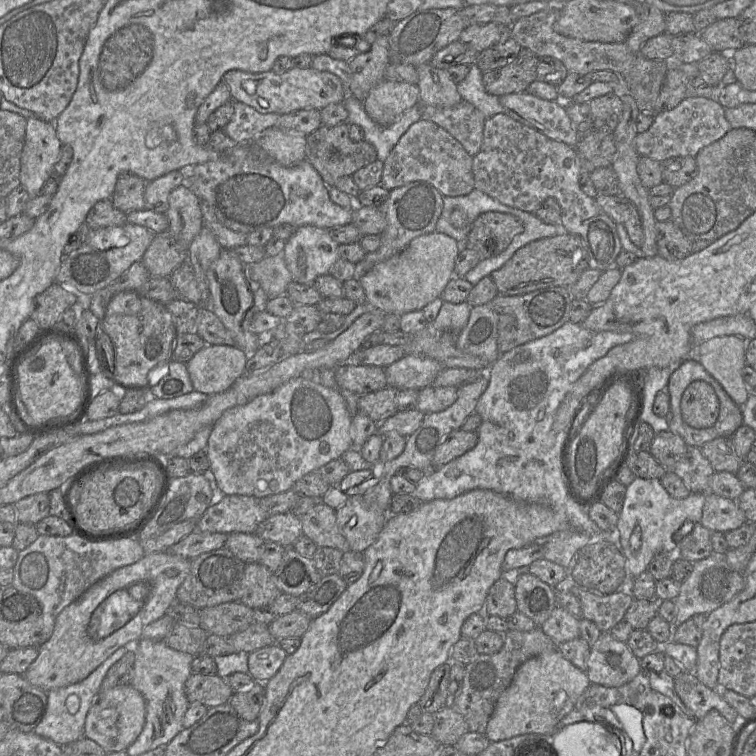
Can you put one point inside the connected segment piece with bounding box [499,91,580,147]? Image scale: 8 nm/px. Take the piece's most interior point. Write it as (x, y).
(550, 118)

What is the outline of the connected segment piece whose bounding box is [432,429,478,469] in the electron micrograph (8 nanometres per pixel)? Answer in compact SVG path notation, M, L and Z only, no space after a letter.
M452 431L437 448L432 460L432 469L438 469L473 449L478 442L477 431Z

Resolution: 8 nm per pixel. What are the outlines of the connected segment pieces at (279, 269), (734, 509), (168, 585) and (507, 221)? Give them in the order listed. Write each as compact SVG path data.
M283 255L265 256L259 262L249 265L249 273L268 298L285 295L288 285L293 281Z
M707 493L700 523L711 532L726 533L741 527L747 521L737 500Z
M165 549L145 554L139 561L118 568L100 579L60 612L51 637L39 646L39 654L23 673L24 677L32 685L49 692L82 681L116 650L123 646L133 647L142 639L144 628L165 616L169 607L176 602L177 590L189 572L190 561Z
M484 212L475 219L461 246L474 249L482 259L495 257L502 253L523 230L523 222L512 214Z

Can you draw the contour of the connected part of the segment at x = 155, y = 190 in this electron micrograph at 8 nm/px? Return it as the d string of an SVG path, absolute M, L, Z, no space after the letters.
M178 170L148 182L144 192L145 209L165 214L169 205L169 194L183 183L183 174Z

